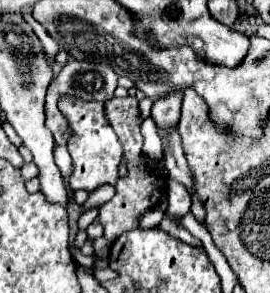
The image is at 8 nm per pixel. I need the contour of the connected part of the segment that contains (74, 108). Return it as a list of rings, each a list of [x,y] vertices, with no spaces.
[[[63,96],[59,100],[59,110],[63,112],[67,126],[71,128],[71,136],[67,142],[71,160],[73,160],[73,172],[69,176],[69,188],[75,190],[87,190],[93,192],[95,188],[103,184],[115,185],[119,179],[119,162],[123,156],[121,142],[117,140],[115,130],[111,128],[109,120],[105,118],[105,102],[87,102],[79,96]]]

